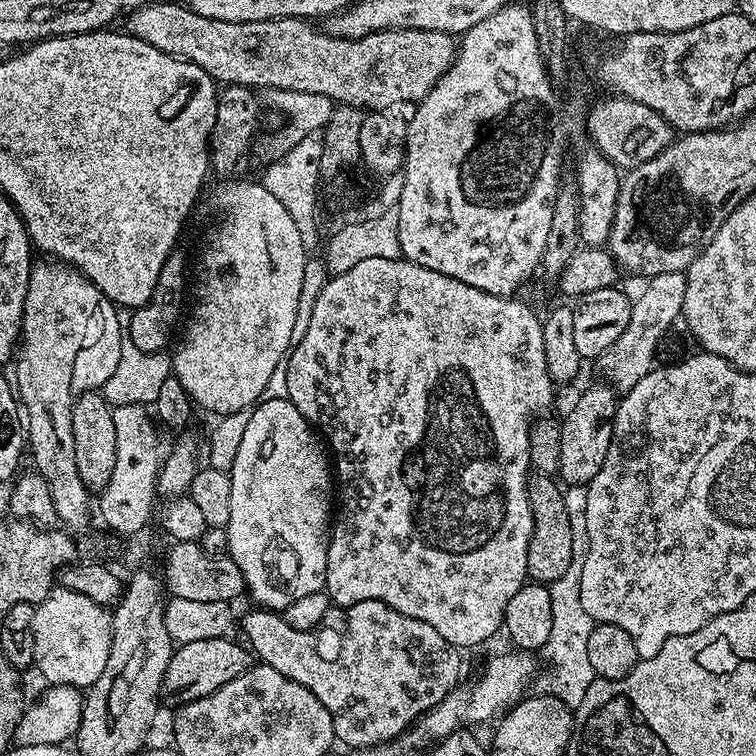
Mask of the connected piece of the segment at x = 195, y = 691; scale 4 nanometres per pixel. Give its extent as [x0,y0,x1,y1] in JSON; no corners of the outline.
[163,638,254,706]

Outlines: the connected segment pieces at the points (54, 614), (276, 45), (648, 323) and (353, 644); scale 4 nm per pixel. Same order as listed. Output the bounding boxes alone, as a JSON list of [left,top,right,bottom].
[[34,587,112,690],[126,2,458,110],[598,272,686,393],[242,600,462,749]]

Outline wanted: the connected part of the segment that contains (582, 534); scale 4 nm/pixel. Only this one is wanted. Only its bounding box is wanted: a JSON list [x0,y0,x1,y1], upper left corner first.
[542,484,596,709]

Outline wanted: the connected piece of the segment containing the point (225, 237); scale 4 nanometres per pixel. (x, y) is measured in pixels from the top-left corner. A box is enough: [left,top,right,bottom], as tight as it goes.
[171,178,306,417]

